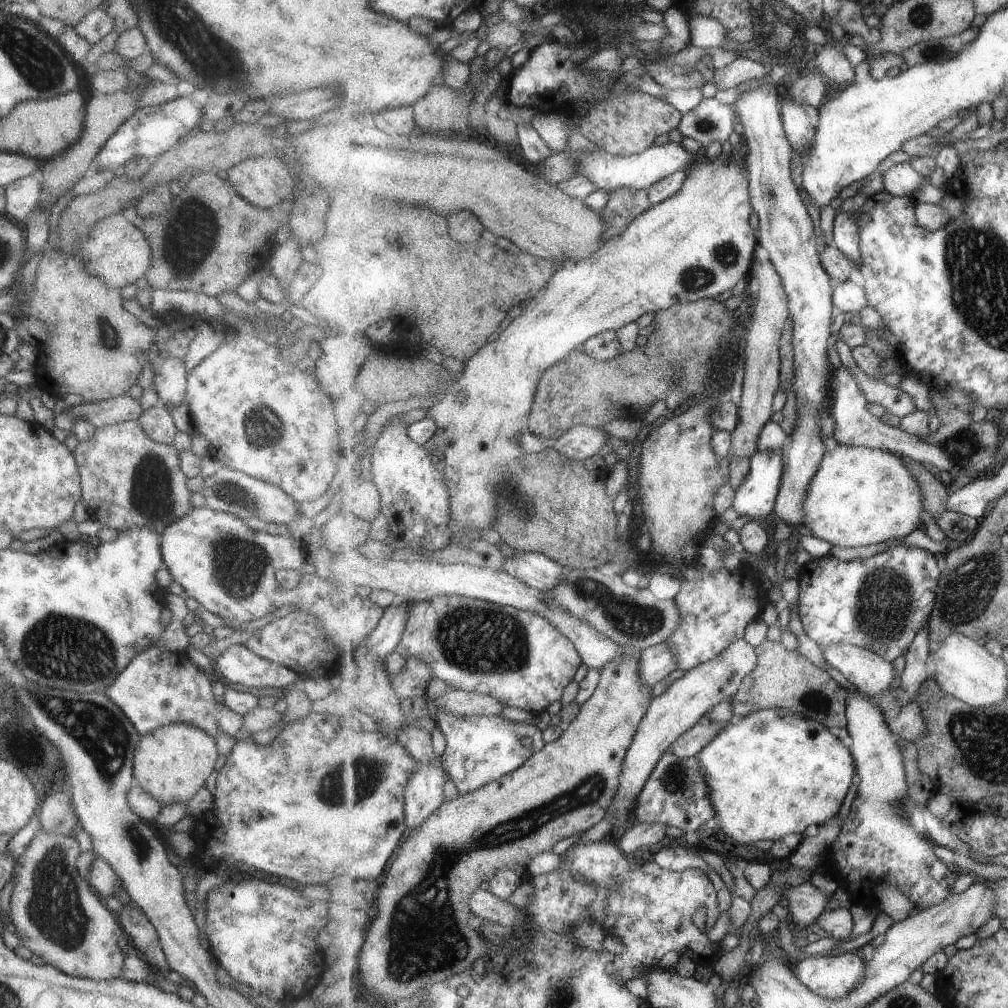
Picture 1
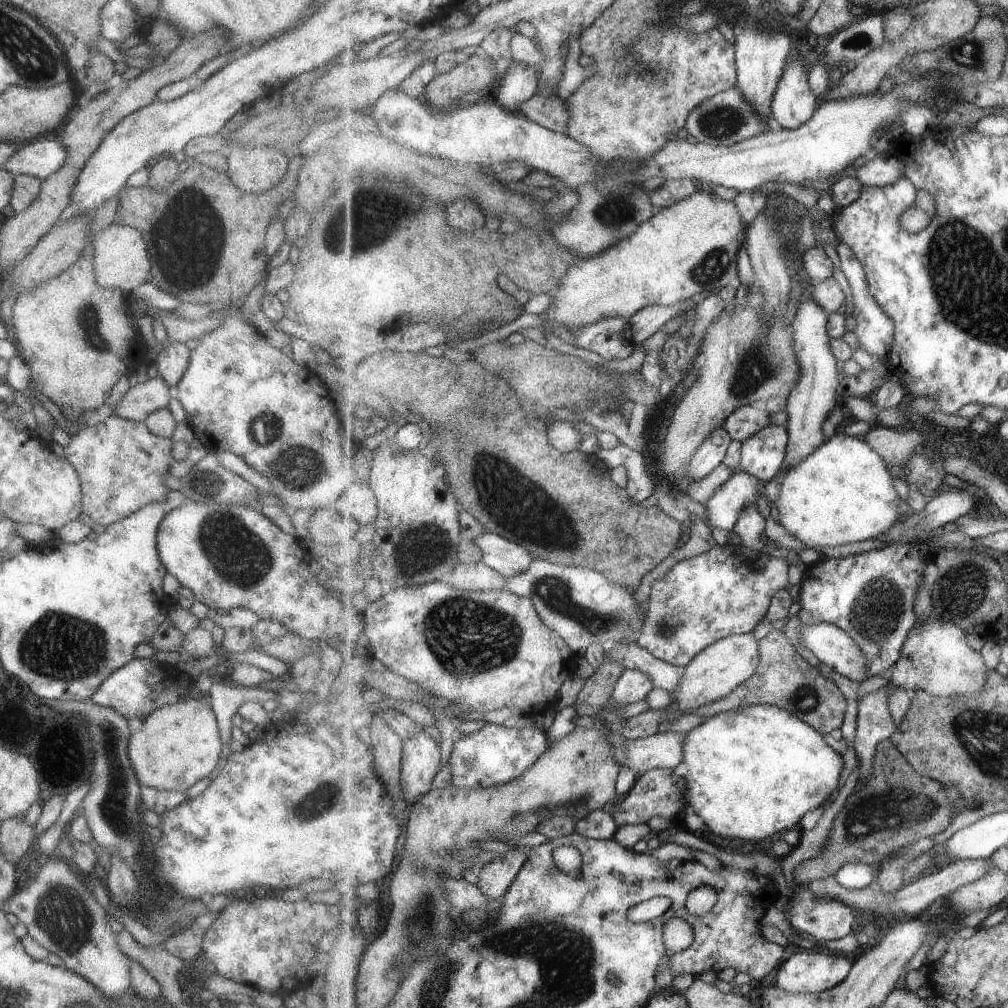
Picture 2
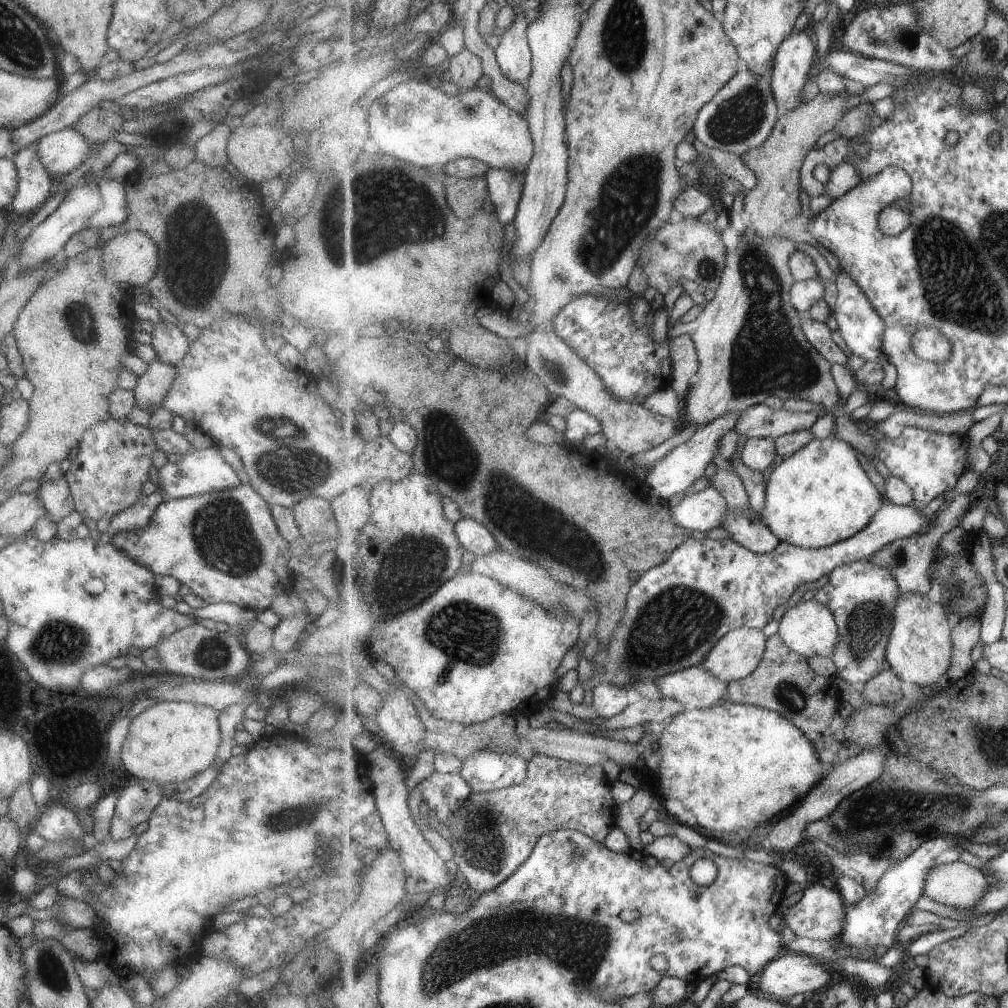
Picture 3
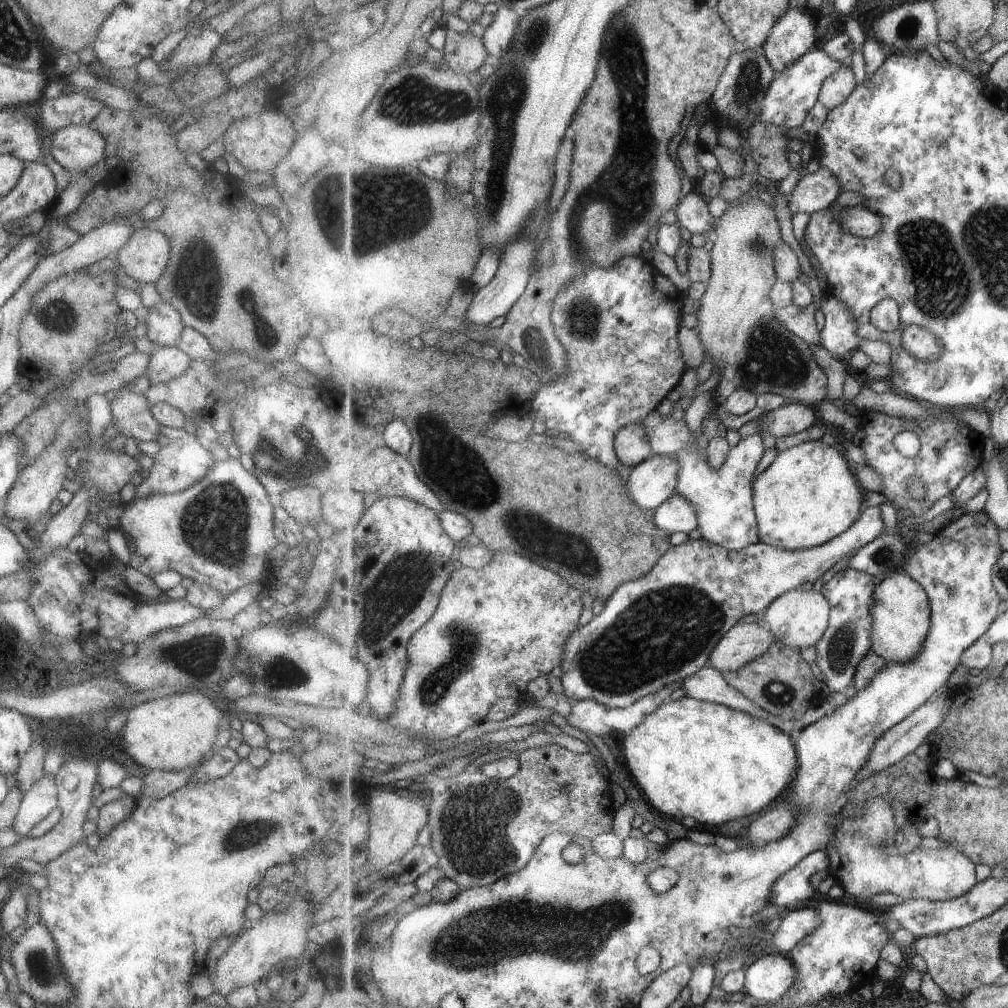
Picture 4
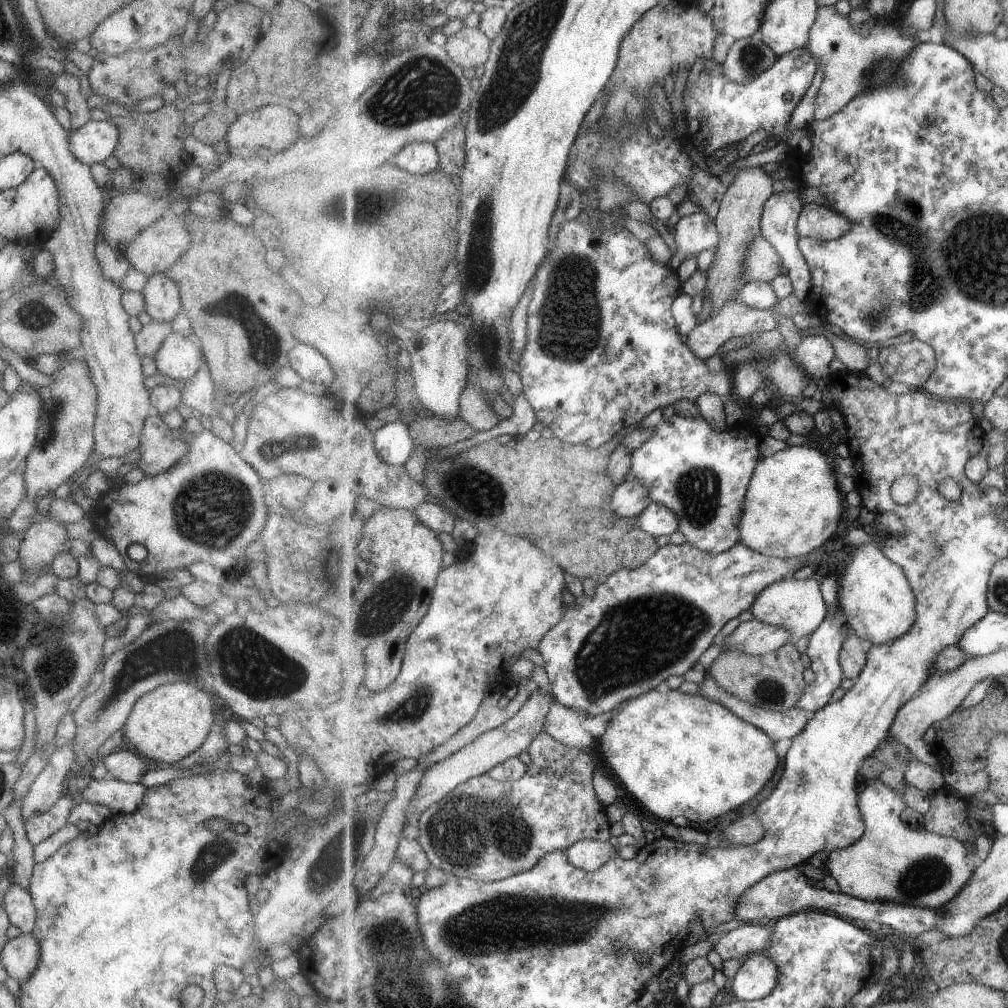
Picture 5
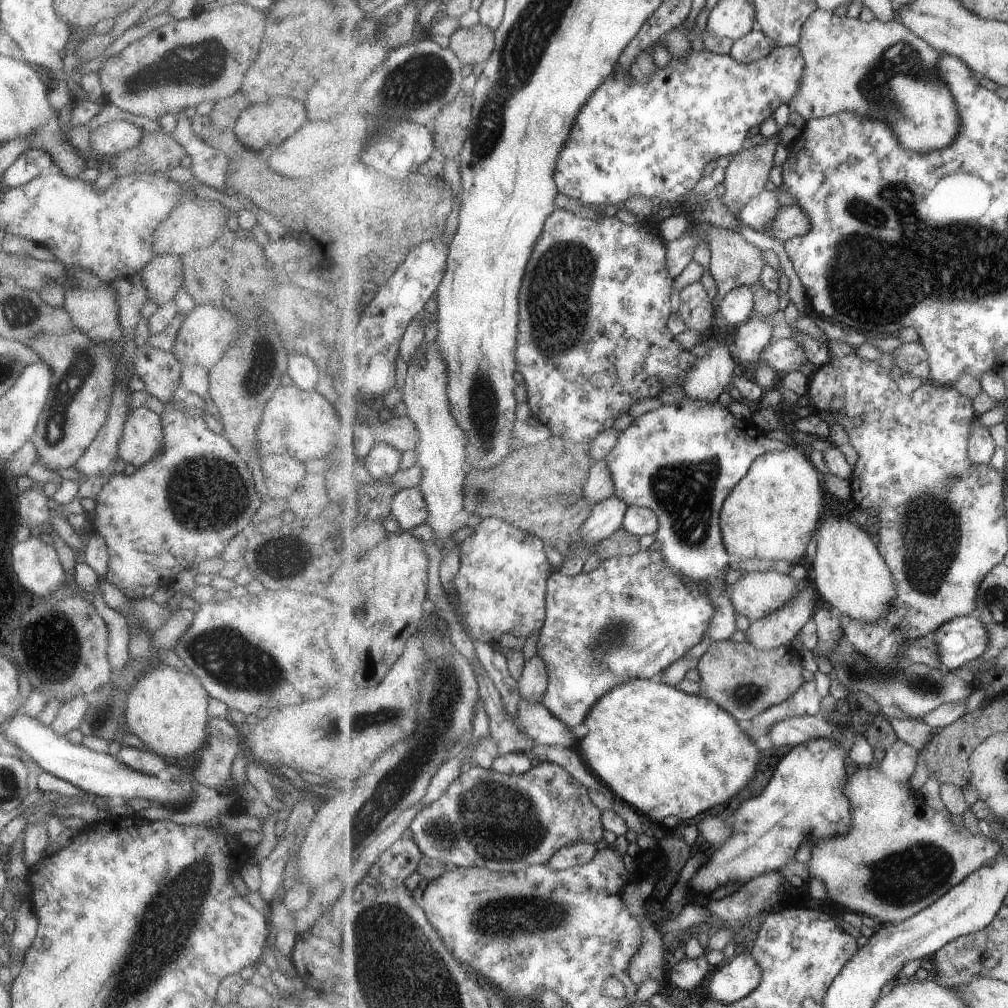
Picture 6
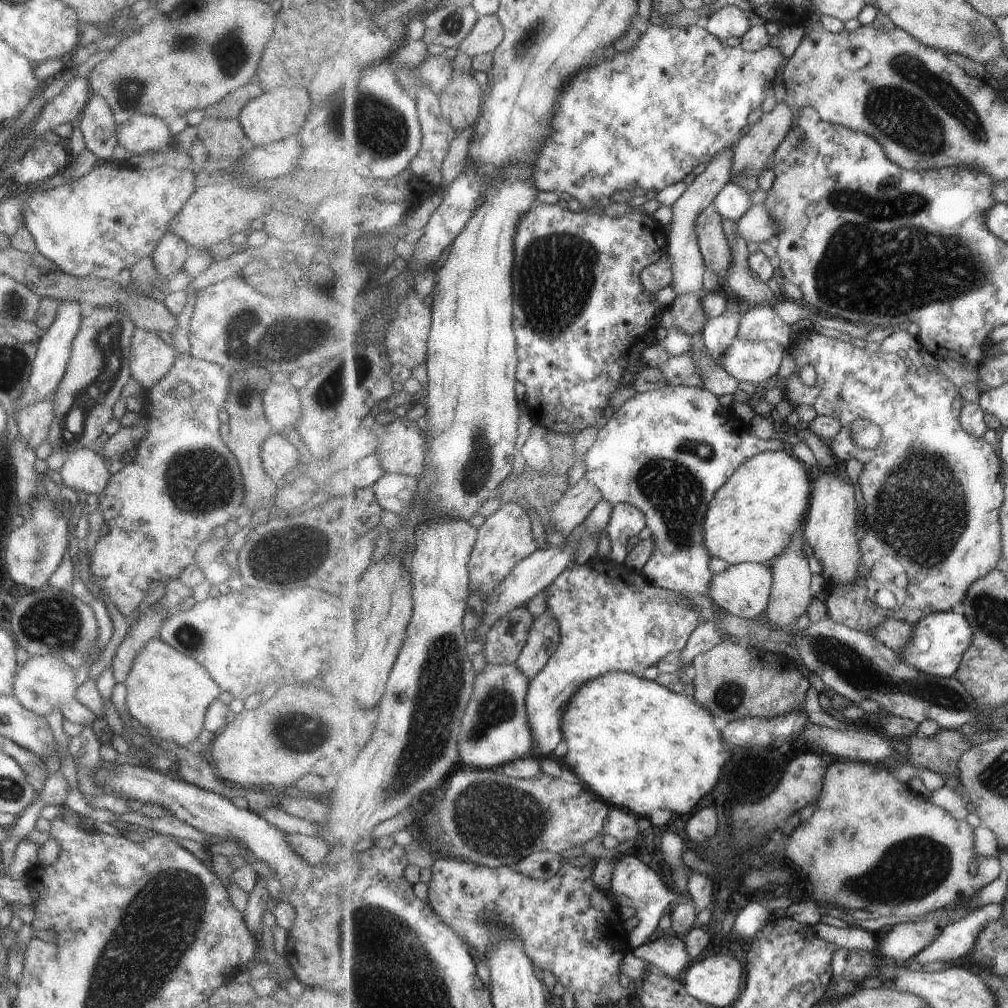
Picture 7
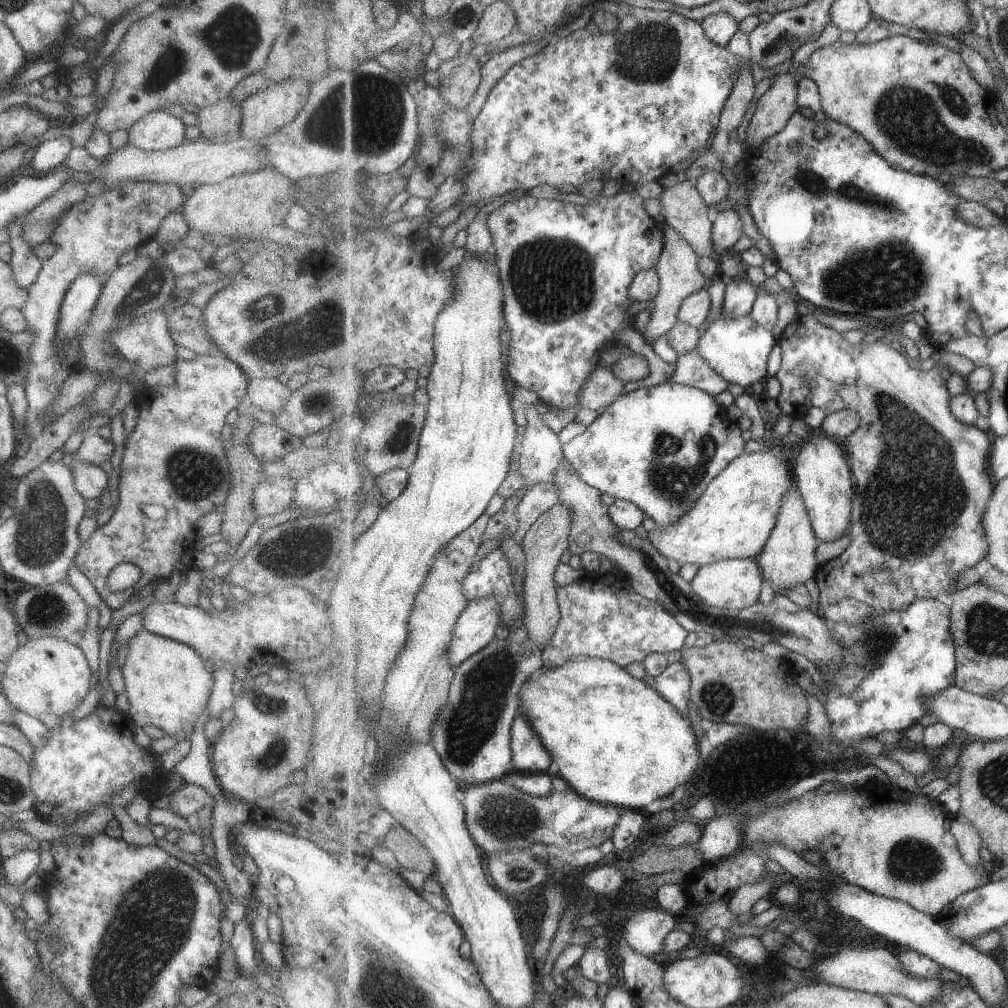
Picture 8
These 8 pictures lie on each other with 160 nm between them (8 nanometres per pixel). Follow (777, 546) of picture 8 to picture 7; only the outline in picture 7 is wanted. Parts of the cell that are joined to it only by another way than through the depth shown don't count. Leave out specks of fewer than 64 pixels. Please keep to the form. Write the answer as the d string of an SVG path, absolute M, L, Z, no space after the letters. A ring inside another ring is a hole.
M801 526L793 540L787 544L787 548L776 558L771 570L773 572L773 587L771 590L771 599L768 605L767 620L771 626L777 628L787 628L795 624L798 618L801 618L811 602L813 602L813 590L811 590L811 568L809 568L809 558L803 554L803 545L807 543L805 539L804 527Z

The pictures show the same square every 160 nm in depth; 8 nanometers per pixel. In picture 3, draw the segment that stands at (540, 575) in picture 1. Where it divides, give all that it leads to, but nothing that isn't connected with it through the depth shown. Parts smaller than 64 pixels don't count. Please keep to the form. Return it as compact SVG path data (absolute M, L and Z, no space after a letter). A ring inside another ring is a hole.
M465 517L455 526L463 546L477 557L484 557L497 549L501 549L493 533L474 518Z

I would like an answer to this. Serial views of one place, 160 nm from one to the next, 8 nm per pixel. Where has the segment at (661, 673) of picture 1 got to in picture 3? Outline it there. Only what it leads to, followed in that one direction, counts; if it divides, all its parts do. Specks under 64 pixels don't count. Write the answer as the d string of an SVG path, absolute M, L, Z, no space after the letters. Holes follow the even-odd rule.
M601 681L593 690L592 706L602 717L610 719L621 714L629 704L629 689L611 681Z

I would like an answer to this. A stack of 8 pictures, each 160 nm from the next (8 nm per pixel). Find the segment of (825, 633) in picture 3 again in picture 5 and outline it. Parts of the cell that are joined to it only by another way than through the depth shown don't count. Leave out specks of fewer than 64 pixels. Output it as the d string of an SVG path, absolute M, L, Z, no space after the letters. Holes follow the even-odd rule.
M811 576L808 580L797 580L787 577L778 583L768 586L763 593L757 597L756 604L751 610L755 619L770 625L786 628L793 638L811 637L824 624L828 617L828 603L825 600L820 587L819 577Z

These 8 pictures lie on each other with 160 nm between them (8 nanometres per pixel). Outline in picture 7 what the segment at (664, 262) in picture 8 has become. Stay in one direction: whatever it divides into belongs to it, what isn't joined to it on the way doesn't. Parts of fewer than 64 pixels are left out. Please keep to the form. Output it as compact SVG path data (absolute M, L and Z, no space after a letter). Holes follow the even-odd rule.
M735 146L717 154L711 162L707 163L705 171L694 178L671 206L672 223L667 236L667 254L671 258L671 268L673 268L673 282L670 286L677 297L691 292L702 292L704 289L707 269L701 248L699 248L699 238L697 238L697 218L703 210L712 206L713 200L717 198L717 192L723 190L727 182L732 181L733 158L735 158Z

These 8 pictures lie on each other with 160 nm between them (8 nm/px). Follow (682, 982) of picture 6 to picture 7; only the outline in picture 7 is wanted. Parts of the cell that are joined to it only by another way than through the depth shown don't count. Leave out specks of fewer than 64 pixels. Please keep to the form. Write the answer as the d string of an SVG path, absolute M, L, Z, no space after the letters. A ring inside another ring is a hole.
M672 932L632 951L639 960L645 960L650 965L663 970L667 976L679 980L681 974L687 972L689 966L694 962L689 956L685 942Z

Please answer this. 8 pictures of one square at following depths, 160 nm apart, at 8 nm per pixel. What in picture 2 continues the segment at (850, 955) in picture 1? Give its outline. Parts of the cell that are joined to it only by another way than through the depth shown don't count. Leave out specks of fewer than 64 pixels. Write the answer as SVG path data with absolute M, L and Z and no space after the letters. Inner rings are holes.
M823 949L805 950L783 962L777 985L792 993L824 993L839 986L853 965L855 960L848 954L836 956Z

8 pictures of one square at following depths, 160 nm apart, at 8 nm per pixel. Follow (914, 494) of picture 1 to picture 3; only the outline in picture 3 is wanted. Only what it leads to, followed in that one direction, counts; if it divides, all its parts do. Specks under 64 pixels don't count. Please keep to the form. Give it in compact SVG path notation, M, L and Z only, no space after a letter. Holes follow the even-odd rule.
M829 435L825 439L813 439L791 458L781 464L769 476L765 486L765 506L761 517L764 523L780 538L804 549L822 549L833 546L860 533L883 508L886 496L875 486L865 472L861 460L864 456L851 443Z

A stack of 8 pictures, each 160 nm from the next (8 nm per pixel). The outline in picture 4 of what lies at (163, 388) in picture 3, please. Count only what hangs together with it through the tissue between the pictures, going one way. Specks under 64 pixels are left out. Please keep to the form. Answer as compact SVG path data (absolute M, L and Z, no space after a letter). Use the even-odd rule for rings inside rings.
M176 346L157 347L149 357L144 375L150 385L165 383L184 373L190 360Z

